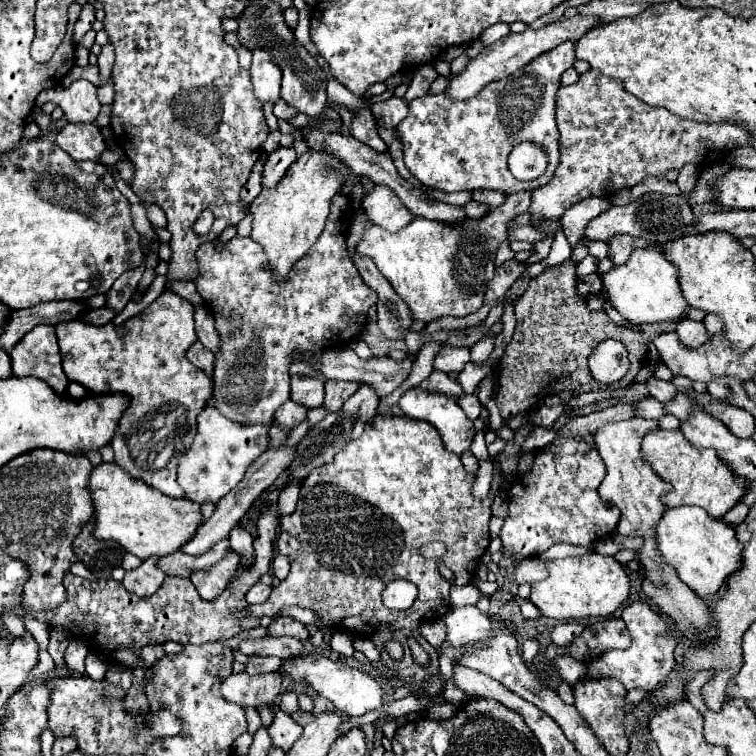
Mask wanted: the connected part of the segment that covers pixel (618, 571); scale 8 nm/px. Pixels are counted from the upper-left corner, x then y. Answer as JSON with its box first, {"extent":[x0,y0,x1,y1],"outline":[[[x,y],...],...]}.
{"extent":[530,553,630,621],"outline":[[[586,553],[582,557],[566,557],[546,561],[548,577],[532,583],[530,601],[542,611],[544,617],[558,621],[606,617],[612,615],[630,595],[630,579],[624,567],[612,555]]]}

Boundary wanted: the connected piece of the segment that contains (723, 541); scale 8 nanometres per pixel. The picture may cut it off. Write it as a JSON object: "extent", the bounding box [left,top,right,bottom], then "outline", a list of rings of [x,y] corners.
{"extent":[656,505,740,597],"outline":[[[694,505],[668,507],[656,525],[656,543],[660,557],[672,565],[678,577],[700,597],[716,593],[728,575],[736,571],[736,565],[740,565],[740,541],[732,525],[710,517]]]}

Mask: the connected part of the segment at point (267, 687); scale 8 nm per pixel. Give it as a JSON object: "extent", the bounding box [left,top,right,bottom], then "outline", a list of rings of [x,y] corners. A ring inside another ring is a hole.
{"extent":[222,671,282,707],"outline":[[[246,671],[232,673],[222,681],[222,695],[240,707],[266,705],[280,695],[282,679],[280,671],[266,675],[248,675]]]}

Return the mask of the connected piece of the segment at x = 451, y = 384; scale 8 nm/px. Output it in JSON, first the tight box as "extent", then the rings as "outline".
{"extent":[420,371,462,397],"outline":[[[432,371],[428,379],[424,379],[420,383],[422,389],[434,389],[434,391],[440,391],[440,393],[446,393],[450,397],[460,397],[462,395],[462,387],[458,381],[450,379],[446,373],[440,373],[440,371]]]}

